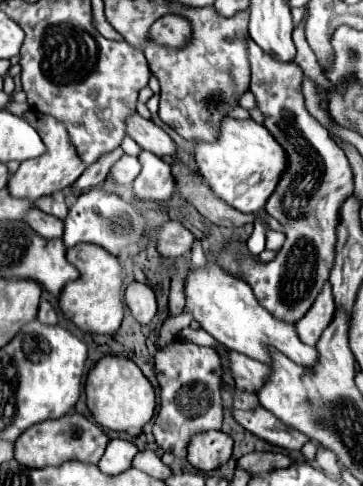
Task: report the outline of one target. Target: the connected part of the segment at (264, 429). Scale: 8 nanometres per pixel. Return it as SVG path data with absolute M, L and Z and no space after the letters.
M265 409L233 411L233 419L245 431L253 433L255 437L267 441L269 445L287 449L287 451L301 451L305 443L315 443L315 447L323 447L317 441L311 441L309 437L305 437L301 431L285 425L283 421L279 421L277 417L273 417L273 413L269 413Z

